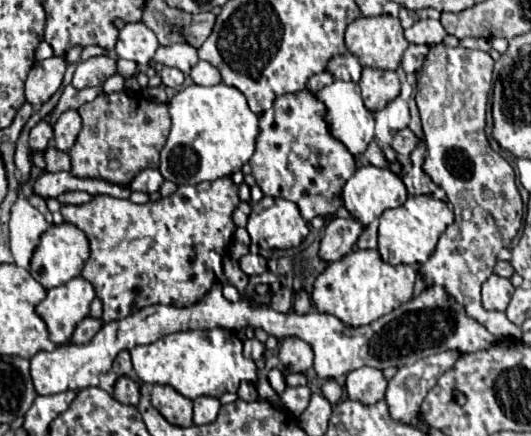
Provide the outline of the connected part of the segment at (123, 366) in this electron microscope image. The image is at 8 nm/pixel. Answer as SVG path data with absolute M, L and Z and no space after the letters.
M123 350L123 352L117 354L117 358L115 358L115 362L113 362L113 372L115 372L117 376L131 376L131 374L133 374L131 356L129 356L127 350Z

